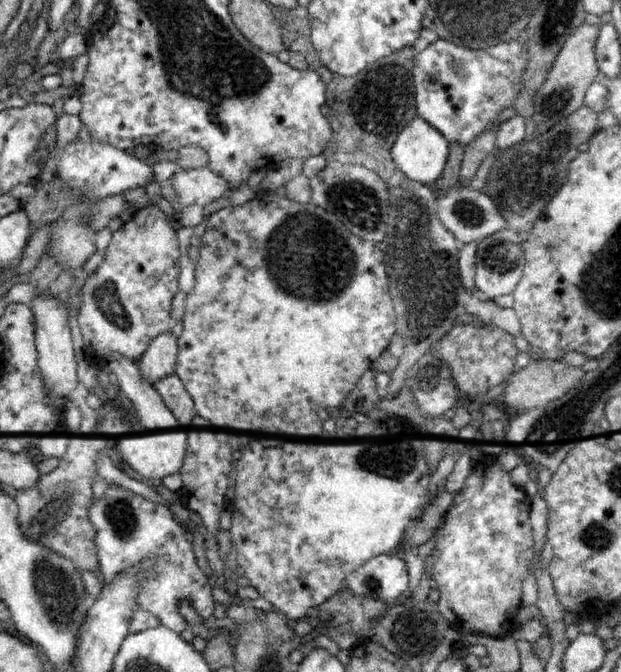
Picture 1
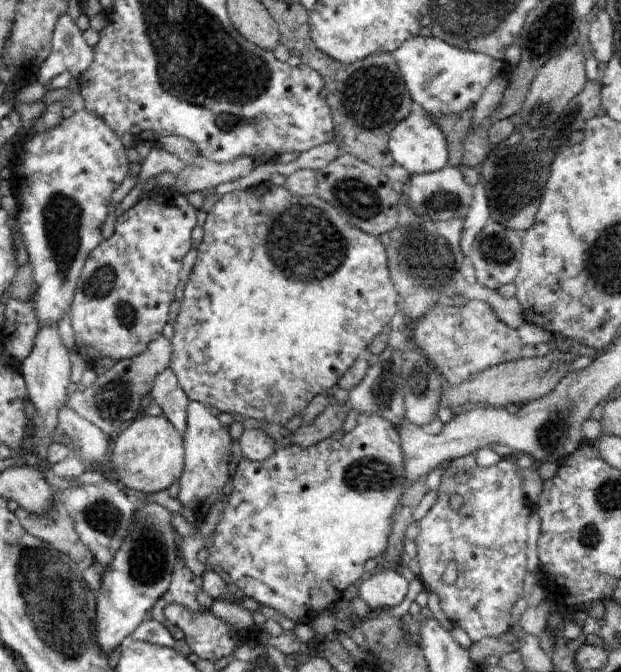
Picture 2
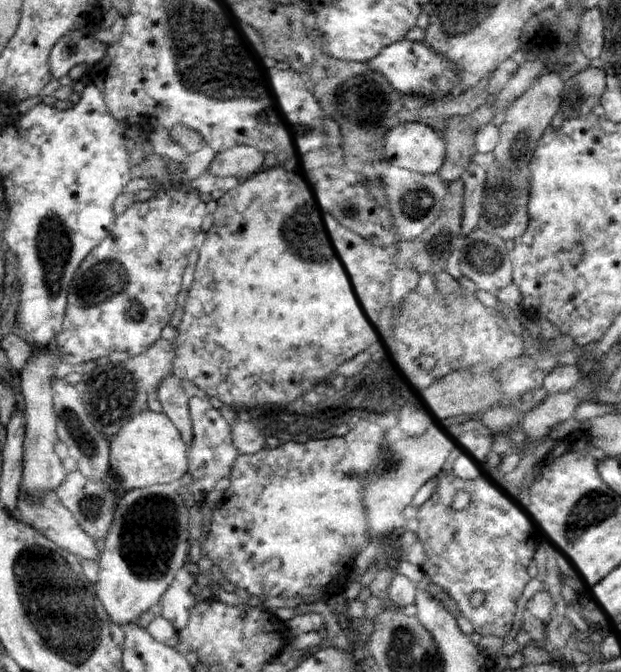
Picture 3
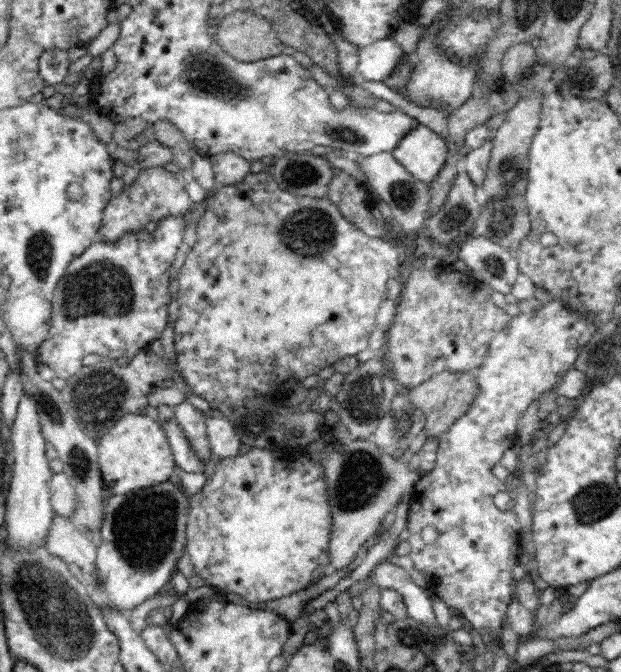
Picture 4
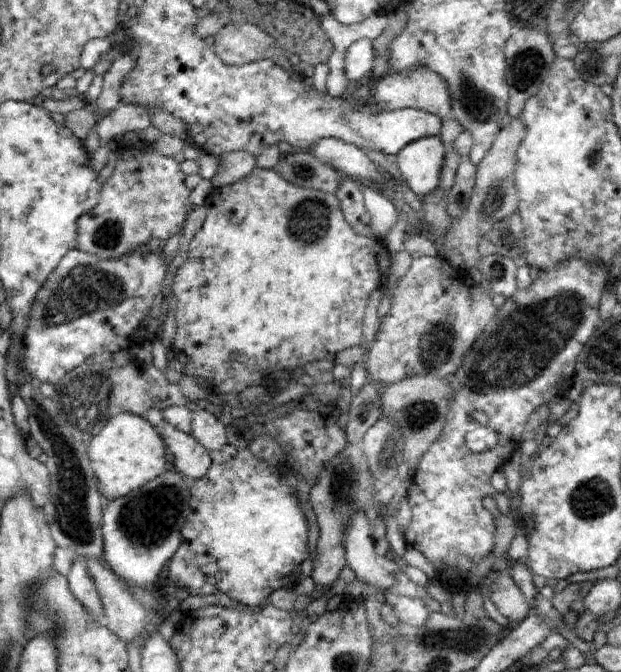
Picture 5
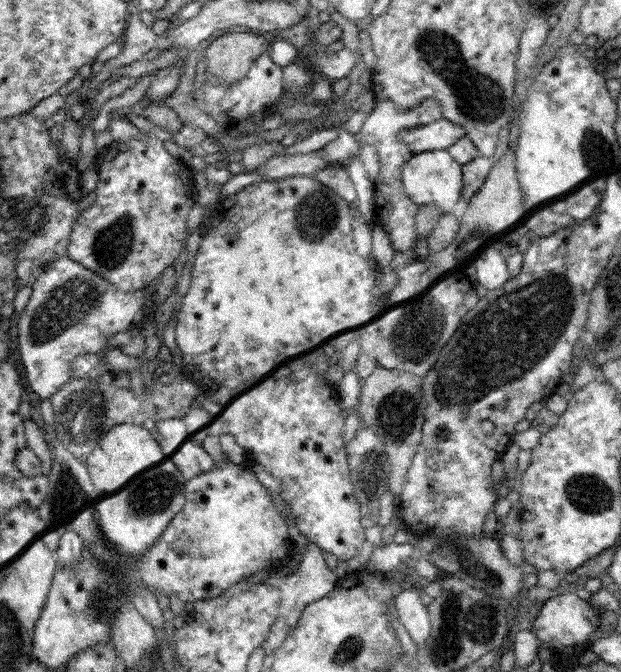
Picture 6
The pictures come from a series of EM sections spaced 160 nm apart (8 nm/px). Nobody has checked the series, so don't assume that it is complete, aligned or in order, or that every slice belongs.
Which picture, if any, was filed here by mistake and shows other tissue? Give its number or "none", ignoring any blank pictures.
none

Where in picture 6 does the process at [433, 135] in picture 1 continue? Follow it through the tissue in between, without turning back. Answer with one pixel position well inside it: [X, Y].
[431, 178]

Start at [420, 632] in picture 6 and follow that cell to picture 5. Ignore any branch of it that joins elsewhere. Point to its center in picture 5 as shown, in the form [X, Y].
[411, 611]

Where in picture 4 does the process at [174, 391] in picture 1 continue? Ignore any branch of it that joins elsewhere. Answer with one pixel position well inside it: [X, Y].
[186, 458]

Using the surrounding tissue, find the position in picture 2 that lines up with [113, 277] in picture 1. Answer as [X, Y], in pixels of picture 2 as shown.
[112, 265]

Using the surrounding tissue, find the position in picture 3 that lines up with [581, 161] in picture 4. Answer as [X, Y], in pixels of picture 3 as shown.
[577, 164]

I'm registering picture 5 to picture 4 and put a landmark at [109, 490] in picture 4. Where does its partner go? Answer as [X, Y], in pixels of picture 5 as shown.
[109, 490]

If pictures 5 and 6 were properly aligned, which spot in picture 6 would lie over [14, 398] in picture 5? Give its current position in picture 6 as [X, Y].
[20, 407]

